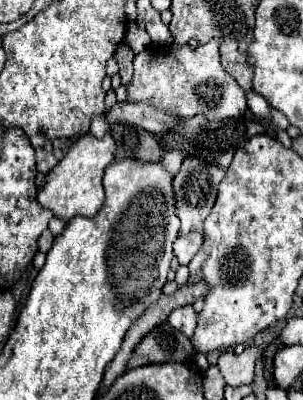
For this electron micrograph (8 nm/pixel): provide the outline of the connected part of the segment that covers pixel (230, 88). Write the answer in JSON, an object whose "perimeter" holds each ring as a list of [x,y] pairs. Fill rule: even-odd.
{"perimeter":[[[210,40],[206,44],[198,46],[150,46],[134,56],[134,78],[126,86],[128,88],[128,100],[130,102],[144,102],[154,104],[160,110],[174,112],[180,118],[192,118],[196,114],[204,114],[210,120],[224,120],[224,118],[238,118],[244,116],[248,110],[246,102],[246,92],[238,86],[238,82],[224,70],[220,64],[220,54],[218,54],[218,40]]]}

